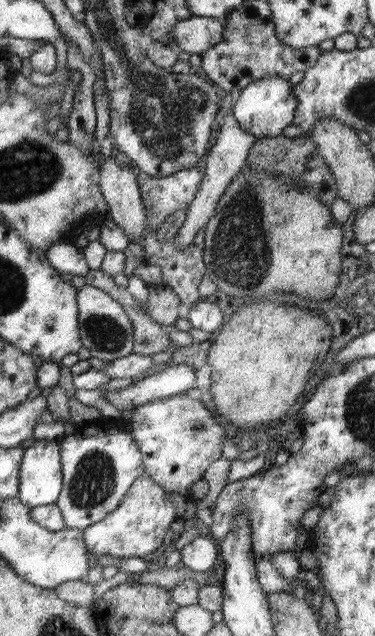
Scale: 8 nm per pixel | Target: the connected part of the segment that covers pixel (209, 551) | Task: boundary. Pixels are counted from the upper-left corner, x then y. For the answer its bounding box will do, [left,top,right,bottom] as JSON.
[181,536,220,572]

